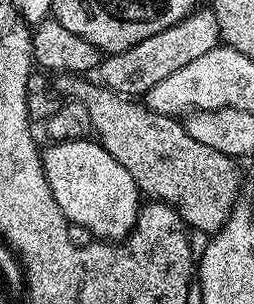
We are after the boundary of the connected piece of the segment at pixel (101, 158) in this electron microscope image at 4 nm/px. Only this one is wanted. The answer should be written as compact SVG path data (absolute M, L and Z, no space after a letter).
M79 138L73 142L52 142L43 147L42 161L46 184L50 184L58 208L62 208L71 225L86 228L93 239L113 244L128 237L140 214L142 195L134 184L134 176L99 141Z

